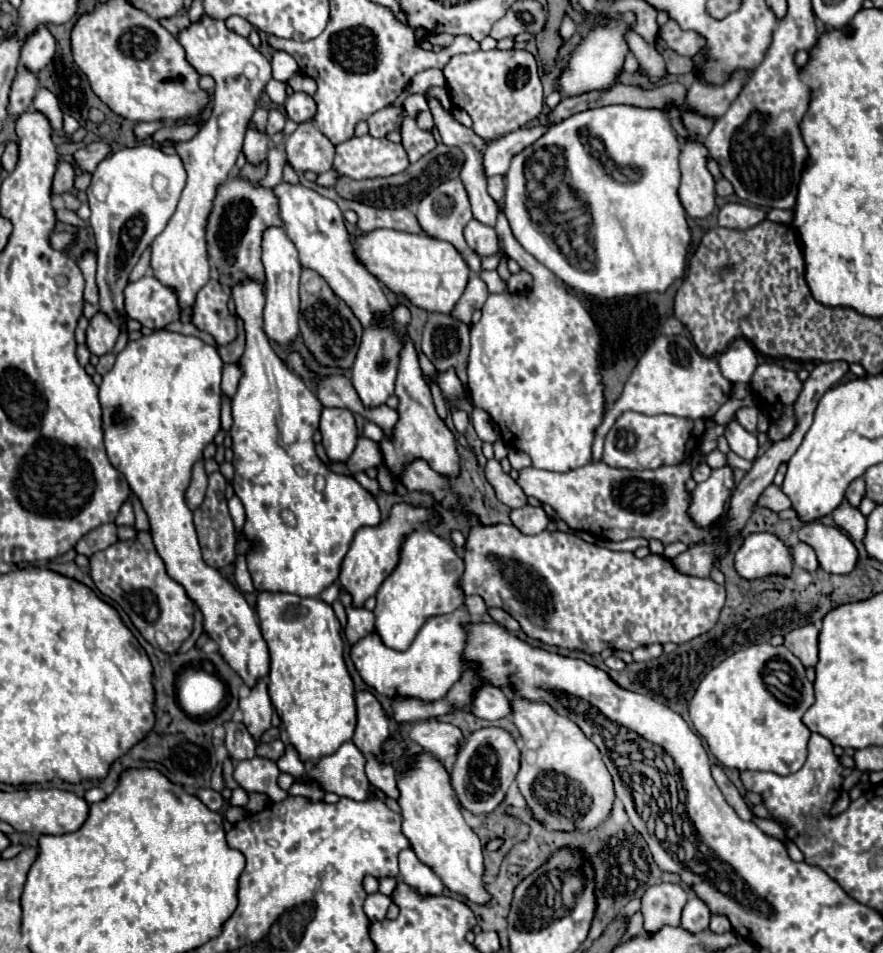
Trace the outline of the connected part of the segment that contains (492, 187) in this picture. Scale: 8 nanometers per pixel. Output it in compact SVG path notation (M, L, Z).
M500 175L488 179L488 193L492 197L504 197L504 183L502 183L502 177Z

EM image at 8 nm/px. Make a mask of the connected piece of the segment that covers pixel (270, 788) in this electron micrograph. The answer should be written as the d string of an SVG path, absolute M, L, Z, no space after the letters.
M264 757L240 761L234 769L234 779L246 793L264 793L274 803L280 803L282 799L288 797L288 793L282 791L276 783L278 775L280 775L278 765Z

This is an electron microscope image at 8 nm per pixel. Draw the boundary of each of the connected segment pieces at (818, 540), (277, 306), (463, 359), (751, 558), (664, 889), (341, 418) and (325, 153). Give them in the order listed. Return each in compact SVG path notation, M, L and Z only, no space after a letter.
M806 523L804 527L798 529L798 537L800 537L800 541L808 543L816 551L818 563L824 571L828 571L832 575L850 575L854 571L858 551L856 551L854 543L850 541L850 537L844 535L838 527L828 527L824 523Z
M270 227L262 239L262 263L266 269L266 305L264 305L264 333L270 341L276 341L280 347L290 351L298 337L298 281L302 265L298 261L298 251L288 239L286 231L280 227Z
M430 313L424 323L422 351L438 371L454 367L458 377L466 383L470 325L460 323L452 315Z
M750 533L744 537L734 555L734 569L746 581L764 579L770 575L792 575L792 549L772 533Z
M674 883L652 885L640 899L640 913L644 917L644 931L654 935L660 927L678 927L680 913L686 905L688 893Z
M326 407L320 419L320 433L328 459L334 463L346 463L358 439L354 415L348 409Z
M300 123L298 129L284 141L288 163L296 171L326 173L332 167L334 145L312 125Z

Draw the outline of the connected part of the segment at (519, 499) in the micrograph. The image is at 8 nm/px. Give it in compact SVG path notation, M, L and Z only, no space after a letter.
M490 459L486 465L486 477L488 481L494 485L496 495L502 503L506 503L510 509L518 509L528 505L528 497L524 495L522 487L502 471L500 463L496 459Z

